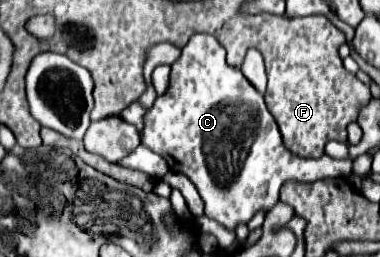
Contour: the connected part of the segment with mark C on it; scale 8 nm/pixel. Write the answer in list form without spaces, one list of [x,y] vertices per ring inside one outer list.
[[[208,34],[192,36],[190,42],[182,48],[182,56],[172,64],[168,92],[156,98],[144,122],[146,126],[142,144],[160,154],[172,172],[188,176],[204,200],[206,216],[232,232],[238,224],[248,224],[256,212],[268,212],[272,206],[276,206],[280,188],[286,180],[316,182],[322,178],[348,176],[352,170],[350,160],[334,160],[330,156],[322,156],[320,160],[306,160],[290,154],[282,144],[280,130],[274,116],[266,108],[262,94],[246,80],[240,68],[226,64],[226,50],[216,38]]]

